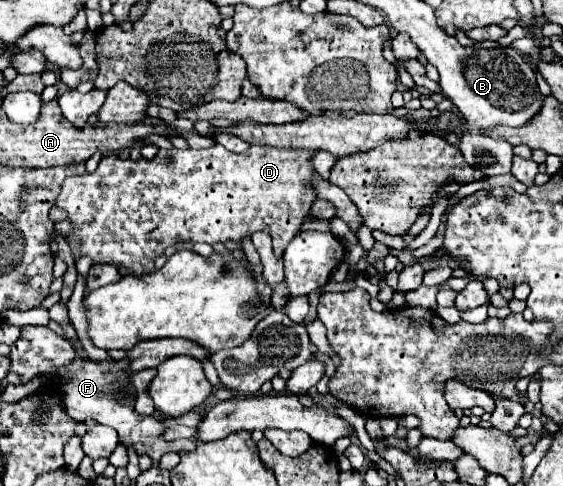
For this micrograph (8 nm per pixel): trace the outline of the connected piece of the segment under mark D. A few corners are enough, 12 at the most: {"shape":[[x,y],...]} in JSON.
{"shape":[[312,150],[106,156],[64,180],[74,260],[152,272],[178,242],[308,218]]}

